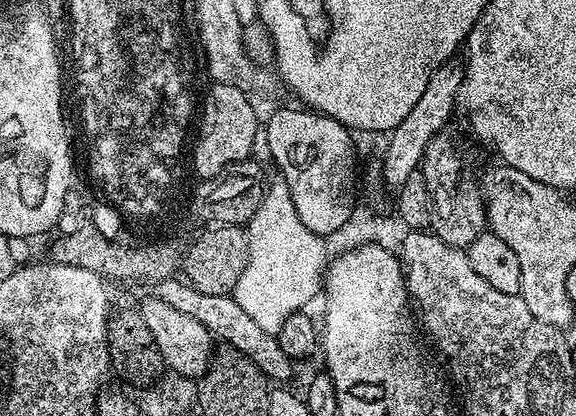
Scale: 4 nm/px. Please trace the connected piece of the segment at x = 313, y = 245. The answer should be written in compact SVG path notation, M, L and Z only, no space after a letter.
M280 174L269 181L266 196L260 202L256 214L252 214L246 229L249 238L248 265L232 295L259 327L276 336L285 319L305 309L317 292L319 295L328 264L325 241L312 234L300 221L292 194Z

